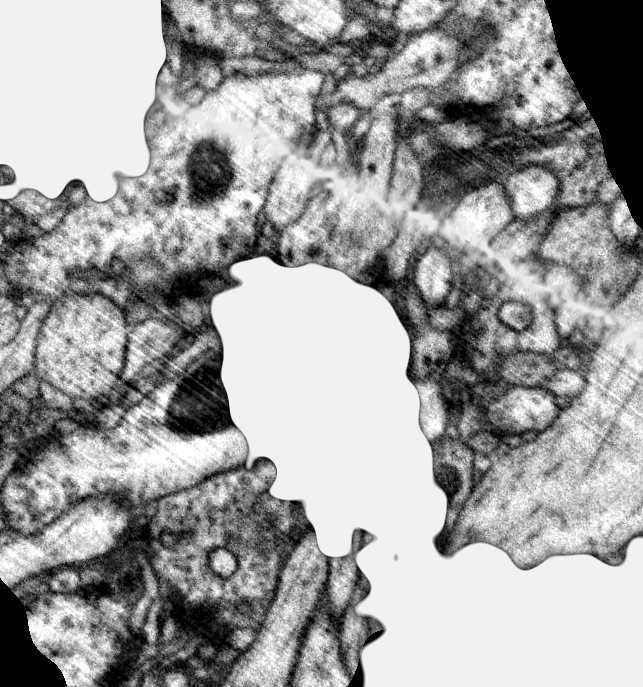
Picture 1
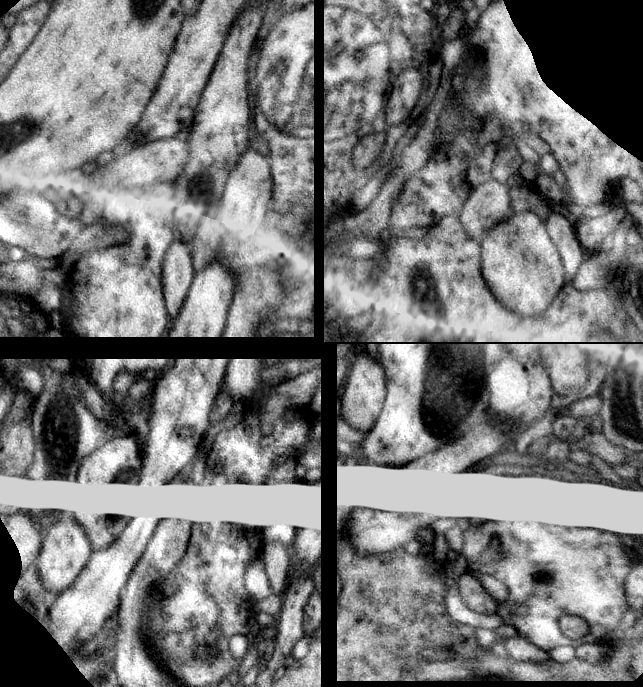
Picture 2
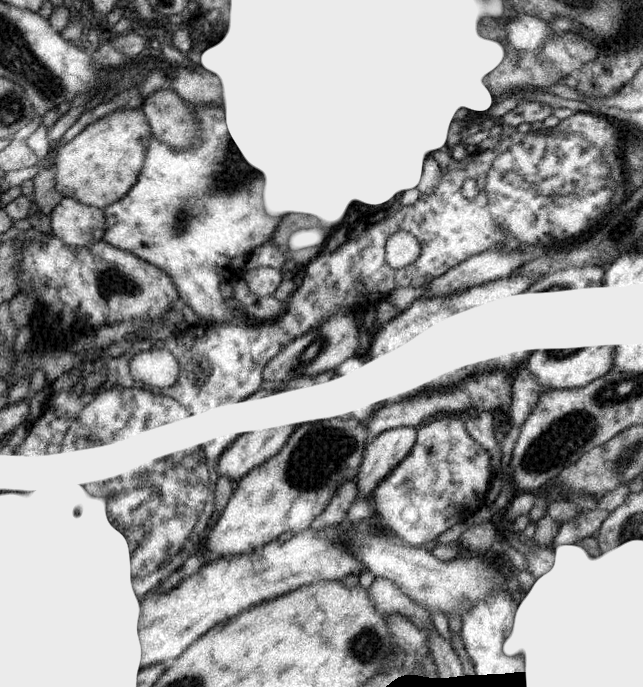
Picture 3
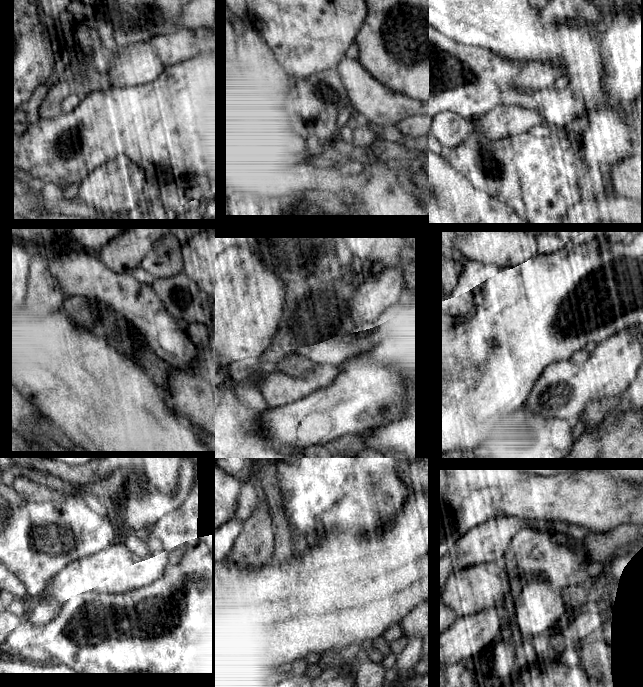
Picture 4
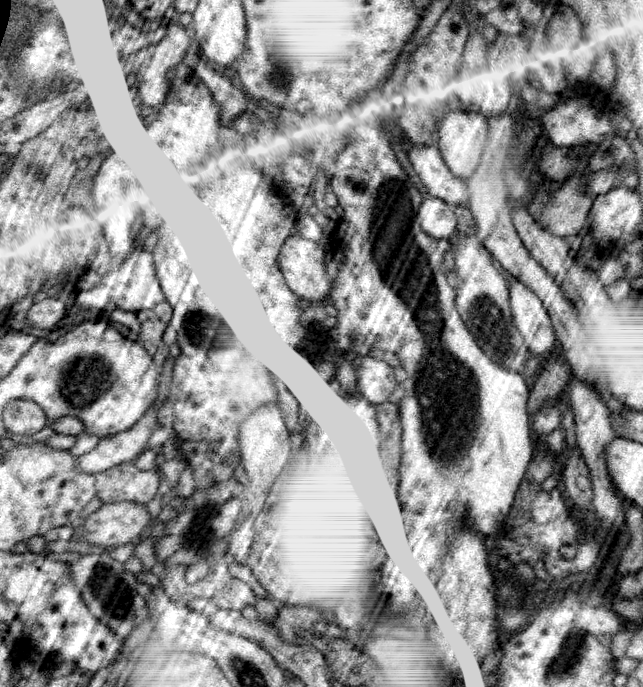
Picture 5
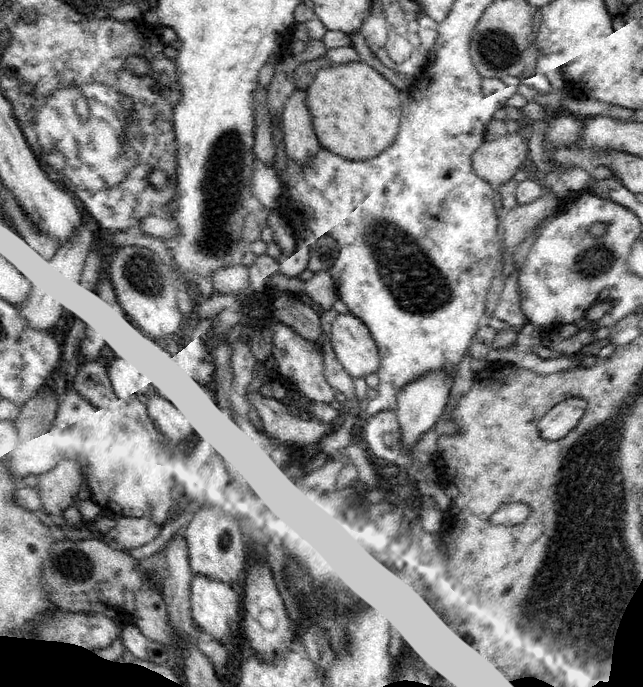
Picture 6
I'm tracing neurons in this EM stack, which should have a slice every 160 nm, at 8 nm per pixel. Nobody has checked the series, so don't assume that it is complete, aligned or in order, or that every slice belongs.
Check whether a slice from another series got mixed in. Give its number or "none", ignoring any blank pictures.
none

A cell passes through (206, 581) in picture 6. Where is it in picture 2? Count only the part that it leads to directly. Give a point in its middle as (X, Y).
(64, 549)

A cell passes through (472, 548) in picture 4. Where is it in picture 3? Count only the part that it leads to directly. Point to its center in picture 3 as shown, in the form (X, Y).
(384, 453)

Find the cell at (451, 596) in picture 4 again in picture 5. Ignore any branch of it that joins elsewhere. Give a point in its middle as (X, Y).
(461, 136)

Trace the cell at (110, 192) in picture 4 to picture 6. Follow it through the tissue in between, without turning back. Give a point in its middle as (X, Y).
(353, 347)

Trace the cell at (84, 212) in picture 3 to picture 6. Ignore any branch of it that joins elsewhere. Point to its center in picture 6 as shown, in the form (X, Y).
(300, 144)

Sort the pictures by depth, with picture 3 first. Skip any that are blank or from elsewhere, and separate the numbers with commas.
3, 2, 6, 1, 5, 4

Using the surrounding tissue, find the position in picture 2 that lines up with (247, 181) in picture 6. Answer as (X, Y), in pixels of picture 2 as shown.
(397, 221)

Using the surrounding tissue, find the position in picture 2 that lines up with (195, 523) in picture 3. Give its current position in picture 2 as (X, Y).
(256, 90)

